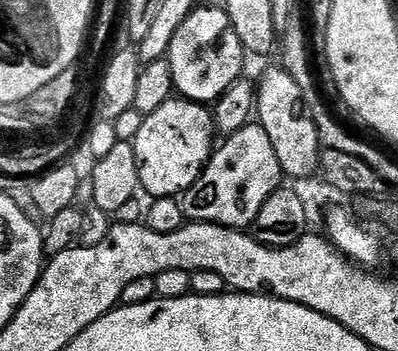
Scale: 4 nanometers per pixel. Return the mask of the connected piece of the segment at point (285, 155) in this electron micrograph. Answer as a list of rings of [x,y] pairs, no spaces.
[[[283,68],[266,71],[255,87],[254,114],[259,126],[266,128],[266,136],[270,136],[270,144],[274,144],[281,171],[287,177],[289,174],[289,179],[306,178],[317,173],[322,149],[320,129],[308,113],[302,88],[298,88],[294,76],[290,76]]]

